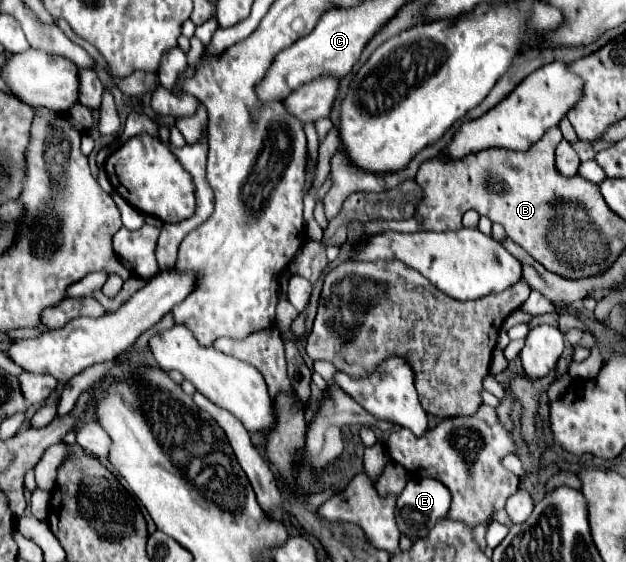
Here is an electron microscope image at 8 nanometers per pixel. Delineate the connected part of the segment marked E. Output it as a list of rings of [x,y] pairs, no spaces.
[[[433,477],[409,479],[403,493],[397,497],[397,525],[409,539],[425,537],[439,517],[445,517],[451,505],[449,489]]]

